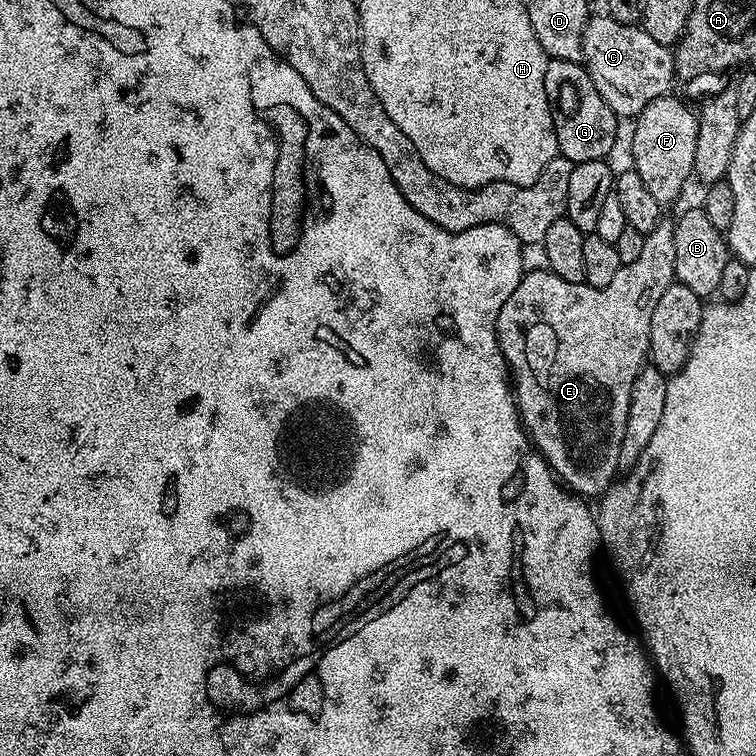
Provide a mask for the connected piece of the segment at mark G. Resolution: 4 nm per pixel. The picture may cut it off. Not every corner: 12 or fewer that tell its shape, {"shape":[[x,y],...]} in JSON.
{"shape":[[549,59],[559,155],[611,157],[618,117],[583,63]]}

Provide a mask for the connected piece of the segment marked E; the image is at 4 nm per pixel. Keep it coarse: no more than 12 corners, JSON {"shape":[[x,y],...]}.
{"shape":[[674,224],[608,286],[528,270],[496,337],[536,451],[617,477]]}

